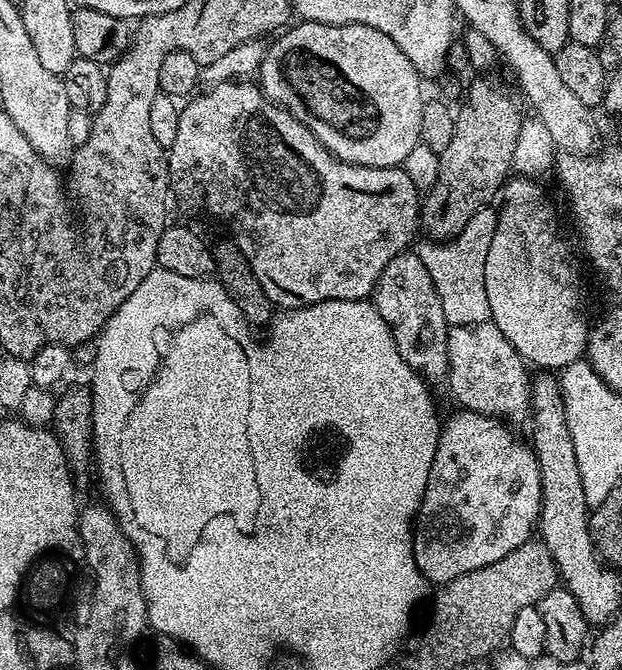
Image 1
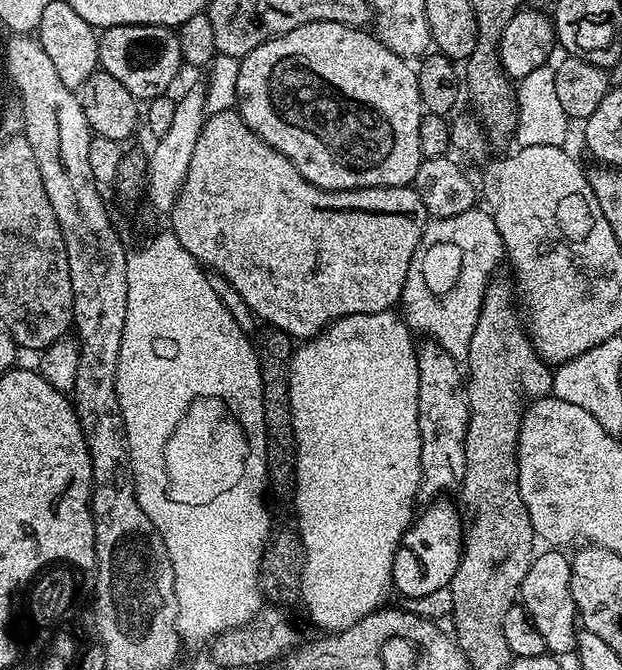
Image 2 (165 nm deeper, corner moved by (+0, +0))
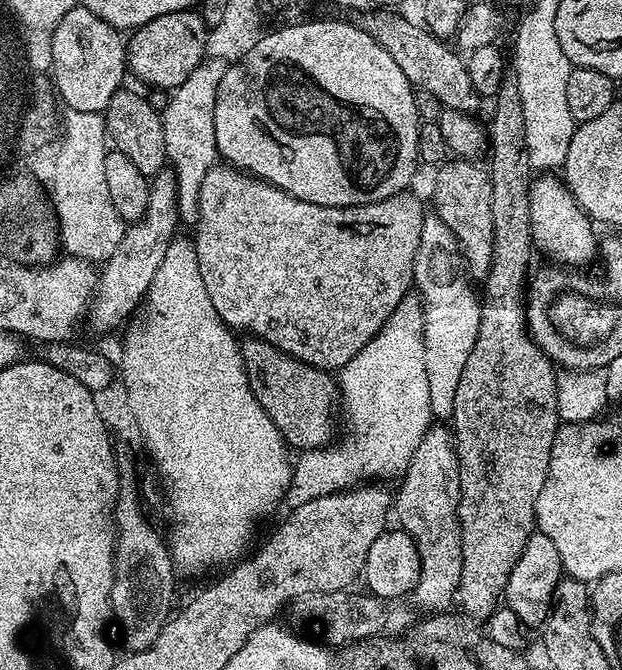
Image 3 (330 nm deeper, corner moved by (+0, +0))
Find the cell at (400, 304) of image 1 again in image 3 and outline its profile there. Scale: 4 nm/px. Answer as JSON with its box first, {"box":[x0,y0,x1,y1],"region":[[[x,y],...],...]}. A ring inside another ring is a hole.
{"box":[394,427,462,609],"region":[[[447,427],[429,428],[422,442],[418,442],[418,450],[414,450],[414,458],[410,458],[402,483],[400,493],[397,491],[394,496],[394,516],[400,519],[399,527],[409,532],[418,546],[420,581],[416,584],[414,599],[421,609],[451,609],[460,591],[462,538],[458,518],[460,463],[453,433]]]}

